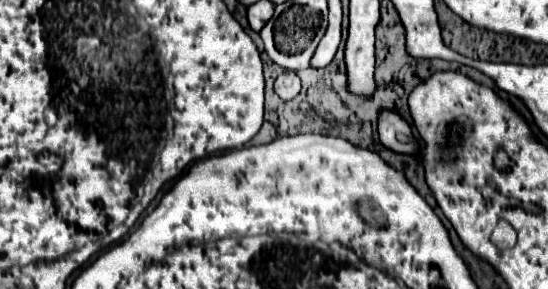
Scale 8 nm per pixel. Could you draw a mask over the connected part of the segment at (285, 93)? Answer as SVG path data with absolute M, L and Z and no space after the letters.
M282 72L276 82L274 90L282 100L292 100L300 92L300 78L296 72Z

